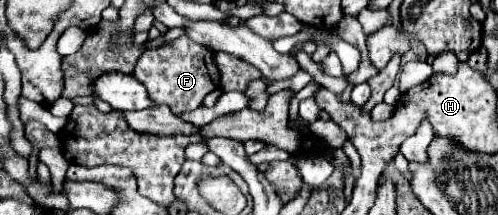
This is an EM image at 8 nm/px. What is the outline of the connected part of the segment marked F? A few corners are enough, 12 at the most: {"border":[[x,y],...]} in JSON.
{"border":[[187,35],[145,51],[133,77],[175,115],[219,87],[213,51]]}

